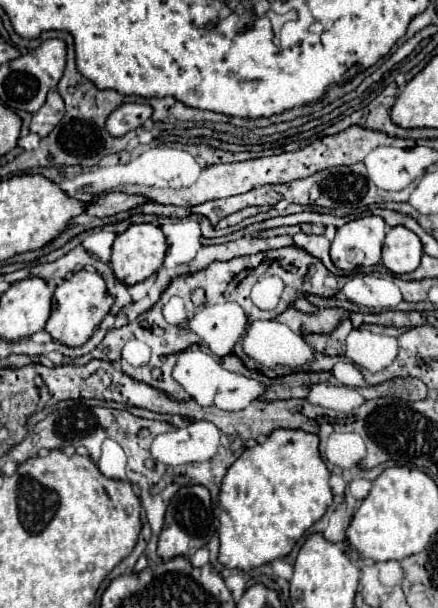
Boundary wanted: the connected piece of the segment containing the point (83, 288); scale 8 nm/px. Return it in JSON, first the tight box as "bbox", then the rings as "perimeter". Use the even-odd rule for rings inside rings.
{"bbox":[45,270,113,346],"perimeter":[[[87,270],[73,274],[69,280],[57,286],[53,298],[55,298],[53,310],[45,330],[51,334],[53,340],[65,346],[83,346],[93,336],[95,328],[101,324],[101,320],[109,314],[113,306],[113,298],[105,288],[105,280],[97,272],[87,272]]]}

